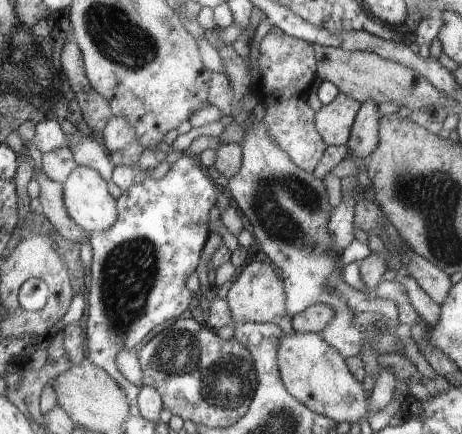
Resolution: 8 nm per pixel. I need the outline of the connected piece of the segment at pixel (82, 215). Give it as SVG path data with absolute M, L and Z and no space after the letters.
M87 166L75 167L75 171L63 183L62 191L63 202L65 203L67 213L69 213L69 217L85 232L98 234L101 231L111 229L117 223L120 215L118 209L119 203L109 193L108 182L95 169Z

